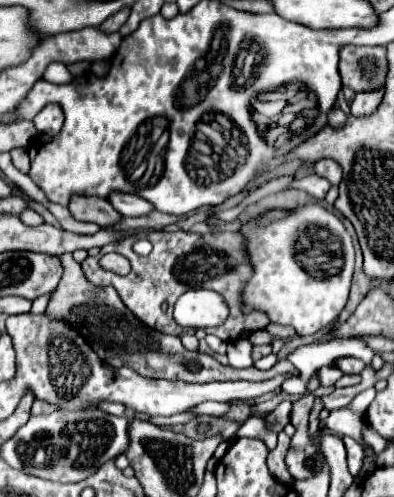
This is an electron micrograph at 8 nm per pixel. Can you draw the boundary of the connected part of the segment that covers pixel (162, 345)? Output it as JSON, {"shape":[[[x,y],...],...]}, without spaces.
{"shape":[[[71,254],[59,256],[63,266],[63,276],[59,280],[57,290],[51,294],[45,314],[53,320],[65,320],[69,326],[73,326],[83,338],[91,344],[91,348],[97,352],[97,356],[107,362],[109,366],[121,368],[127,366],[135,370],[137,374],[143,374],[145,378],[163,378],[171,382],[189,382],[189,384],[203,384],[203,382],[221,382],[221,380],[251,380],[251,382],[263,382],[271,380],[275,374],[291,374],[299,376],[299,370],[291,366],[291,362],[281,360],[271,370],[261,372],[257,368],[245,368],[237,370],[231,366],[221,366],[213,356],[203,352],[189,352],[183,348],[179,336],[169,336],[161,332],[149,330],[141,320],[137,320],[131,310],[121,302],[119,294],[111,288],[99,288],[87,282],[83,278],[81,266],[73,260]]]}

